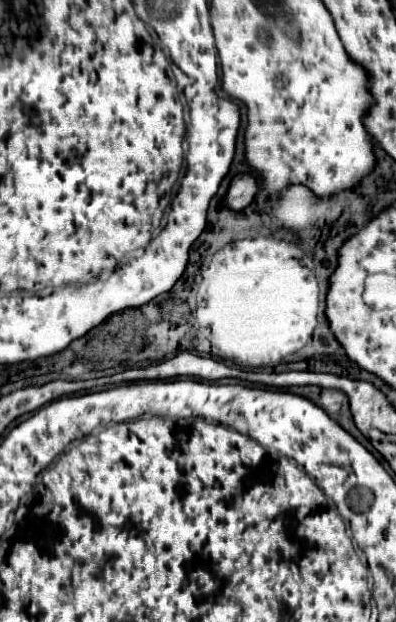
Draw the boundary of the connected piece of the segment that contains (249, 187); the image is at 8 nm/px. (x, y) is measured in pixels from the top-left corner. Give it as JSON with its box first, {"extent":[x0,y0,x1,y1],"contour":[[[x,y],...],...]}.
{"extent":[224,174,258,210],"contour":[[[238,174],[232,180],[230,190],[228,190],[224,202],[232,210],[242,210],[242,208],[246,208],[254,200],[256,192],[258,192],[256,178],[252,174]]]}

